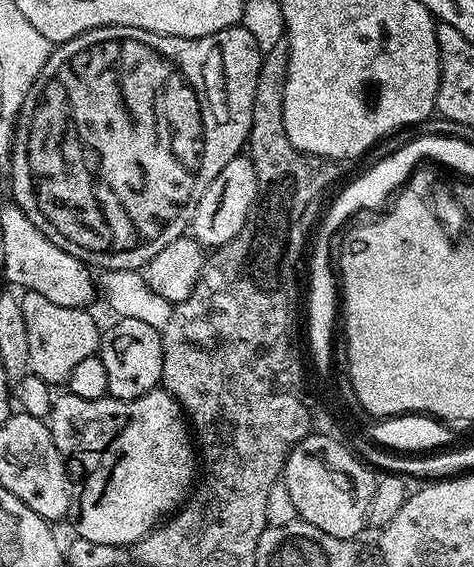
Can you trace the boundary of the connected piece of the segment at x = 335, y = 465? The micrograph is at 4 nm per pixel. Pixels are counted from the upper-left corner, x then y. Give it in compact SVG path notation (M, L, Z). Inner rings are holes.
M307 435L300 439L287 459L283 462L281 481L285 489L289 489L289 497L293 505L297 505L297 516L302 522L317 525L321 533L329 533L329 537L338 539L354 539L362 536L363 527L368 526L367 510L373 501L373 489L377 478L376 472L366 462L363 463L346 447L346 442L319 435Z

